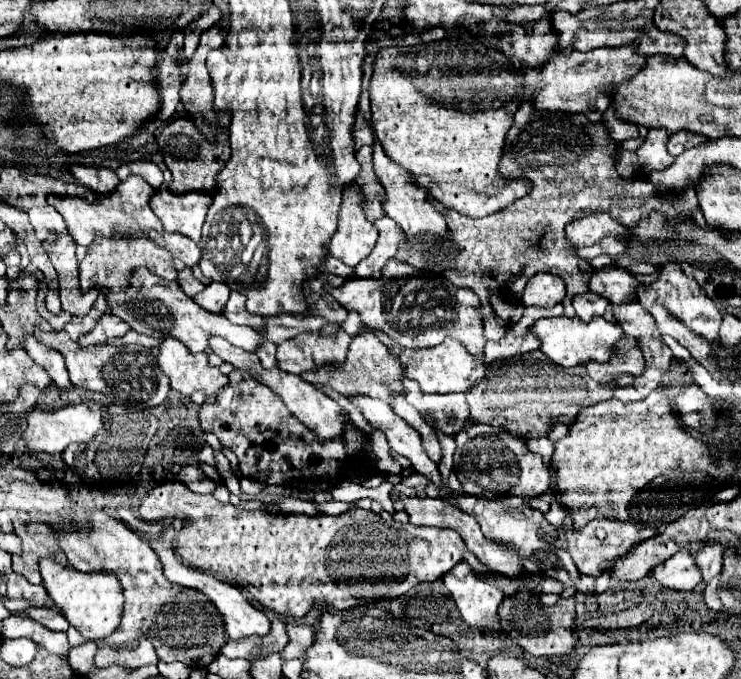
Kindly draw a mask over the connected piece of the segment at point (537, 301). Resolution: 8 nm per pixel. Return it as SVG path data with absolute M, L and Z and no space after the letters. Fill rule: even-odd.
M536 273L526 283L526 289L522 293L522 305L550 309L550 307L558 305L564 299L564 295L566 295L564 281L558 275Z

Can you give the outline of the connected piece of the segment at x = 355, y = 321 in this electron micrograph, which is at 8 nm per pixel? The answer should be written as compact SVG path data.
M346 309L348 311L348 317L342 321L342 329L350 335L350 337L354 337L354 335L358 335L362 329L362 319L360 319L360 315L354 311L354 309Z

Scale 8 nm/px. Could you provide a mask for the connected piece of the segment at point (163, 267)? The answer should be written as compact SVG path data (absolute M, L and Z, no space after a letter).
M96 235L94 241L88 245L86 257L80 261L80 285L84 291L88 291L94 285L122 289L126 275L130 274L131 278L134 271L140 267L144 267L152 274L170 282L177 278L172 255L166 249L162 249L160 245L156 245L154 241L150 241L146 235L142 235L138 239L116 239L116 237Z

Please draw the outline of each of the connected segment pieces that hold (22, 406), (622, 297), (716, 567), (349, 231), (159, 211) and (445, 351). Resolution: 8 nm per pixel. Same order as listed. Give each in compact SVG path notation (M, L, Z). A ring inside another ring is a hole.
M24 383L24 385L20 387L20 395L18 395L18 399L12 403L12 409L16 409L18 413L22 413L22 411L34 407L34 403L38 401L38 395L40 395L40 389L38 389L36 385L32 385L32 383Z
M606 265L602 269L596 269L588 281L590 291L600 293L616 305L630 303L634 299L634 291L638 285L640 283L636 281L636 277L618 265Z
M710 543L710 545L702 547L702 551L698 551L696 563L698 563L698 569L702 571L704 581L708 581L720 573L722 557L724 557L724 551L722 551L722 547L718 547L718 543Z
M356 209L352 221L340 221L334 239L326 243L326 251L332 257L344 261L348 267L356 267L374 247L378 231L374 223L366 219L366 215Z
M159 189L152 195L149 205L166 232L188 235L198 242L213 196L212 192L210 199L210 192L174 194Z
M448 337L444 343L432 347L432 349L418 349L418 371L410 371L410 373L406 373L406 377L418 381L422 393L442 393L444 395L444 393L466 391L466 387L470 383L474 383L474 379L468 381L471 362L475 363L475 357L470 355L456 339Z

